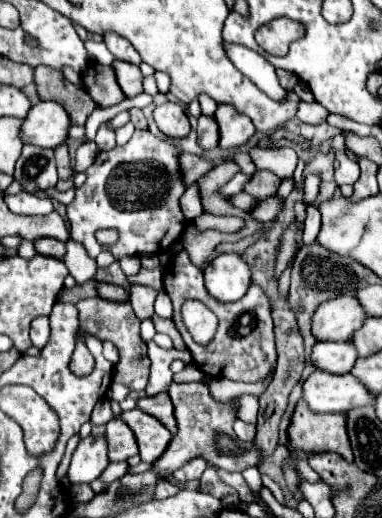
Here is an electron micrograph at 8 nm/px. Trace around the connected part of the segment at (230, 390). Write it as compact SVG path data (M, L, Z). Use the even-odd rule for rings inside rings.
M221 378L221 380L209 382L207 388L209 388L209 394L213 396L213 400L225 404L225 402L229 402L229 400L233 400L235 396L245 394L245 392L255 394L255 396L261 396L267 384L269 384L269 380L267 380L265 384L243 384L243 382L233 382L233 380Z

